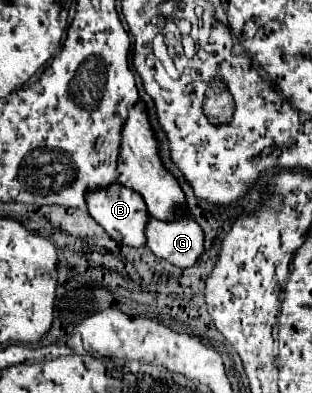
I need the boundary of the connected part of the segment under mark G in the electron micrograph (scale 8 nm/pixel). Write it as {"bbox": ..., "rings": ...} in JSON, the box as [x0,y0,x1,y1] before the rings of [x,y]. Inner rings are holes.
{"bbox":[147,218,203,268],"rings":[[[149,218],[147,224],[147,248],[177,268],[191,268],[203,256],[203,230],[193,218],[177,218],[173,222],[161,222]]]}

